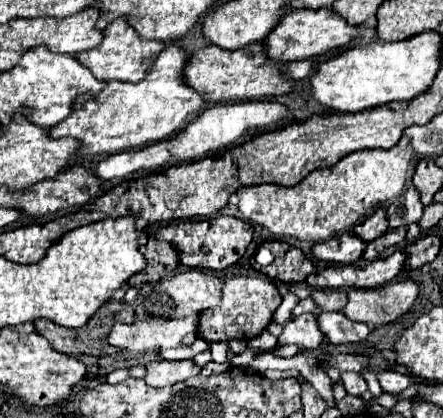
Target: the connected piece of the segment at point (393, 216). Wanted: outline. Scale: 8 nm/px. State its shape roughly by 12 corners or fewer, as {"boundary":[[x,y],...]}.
{"boundary":[[415,186],[387,206],[391,228],[419,222],[423,204]]}

